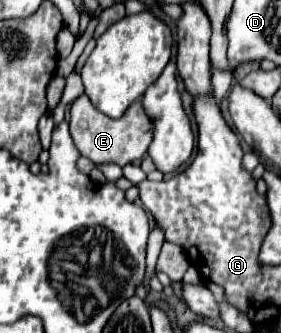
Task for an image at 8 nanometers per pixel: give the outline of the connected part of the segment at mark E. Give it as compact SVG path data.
M82 94L76 98L76 102L72 102L72 108L70 108L70 136L76 144L76 148L80 150L80 154L90 158L96 166L100 166L100 164L126 166L126 164L140 160L146 154L146 150L152 142L152 122L146 116L146 112L138 100L124 112L122 118L114 120L114 118L108 118L102 112L98 112L90 104L90 98L86 94Z

